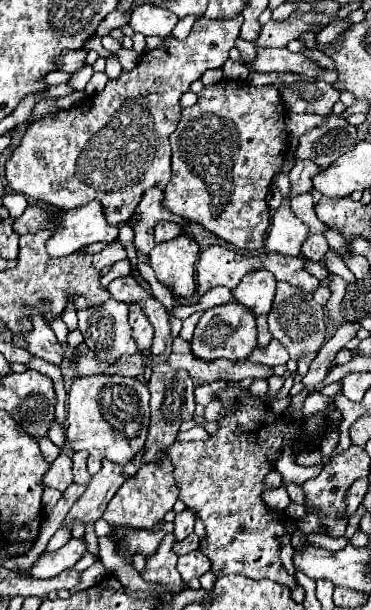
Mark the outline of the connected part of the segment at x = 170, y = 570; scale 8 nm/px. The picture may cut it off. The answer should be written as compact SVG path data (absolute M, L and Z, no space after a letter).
M167 533L167 537L163 537L159 549L151 557L147 557L147 563L145 563L145 569L141 571L141 577L145 581L165 585L173 593L179 593L179 591L183 591L185 583L177 571L177 555L173 553L175 543L177 541L175 541L173 533Z

